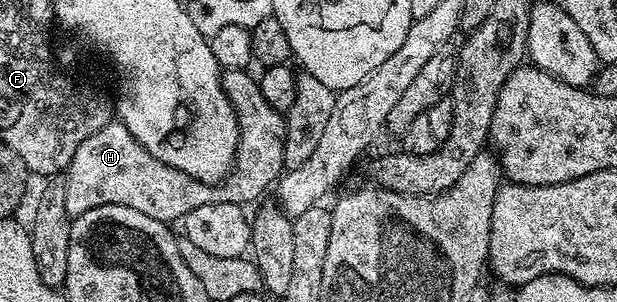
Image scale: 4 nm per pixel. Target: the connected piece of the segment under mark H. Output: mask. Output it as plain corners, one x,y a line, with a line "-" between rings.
225,71
222,79
224,93
230,98
236,119
240,121
240,145
236,151
236,162
227,180
223,181
224,196
216,193
210,184
203,184
174,166
158,162
141,146
138,138
126,130
119,122
110,122
102,126
74,153
71,164
63,177
66,186
66,210
75,218
94,210
98,206
130,206
130,210
139,210
141,214
150,214
150,218
165,222
183,221
190,210
207,204
239,204
248,206
264,191
271,189
285,171
284,151
286,150
285,113
274,110
266,98
262,98
259,79
255,75
247,76
247,71

